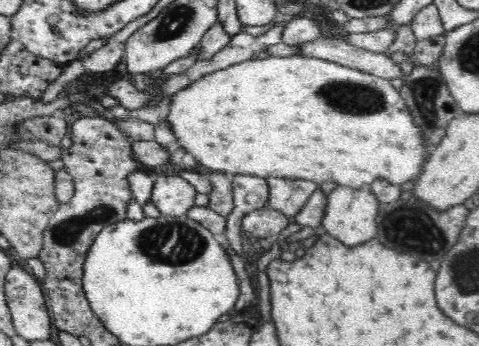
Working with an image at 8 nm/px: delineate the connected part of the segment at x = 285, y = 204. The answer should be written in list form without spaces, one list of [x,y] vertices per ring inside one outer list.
[[[266,177],[269,187],[269,199],[266,206],[294,220],[310,199],[310,195],[320,187],[313,181],[302,178]]]

